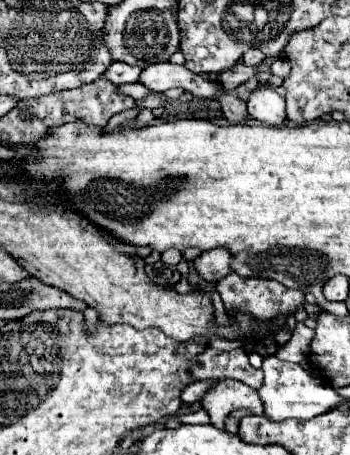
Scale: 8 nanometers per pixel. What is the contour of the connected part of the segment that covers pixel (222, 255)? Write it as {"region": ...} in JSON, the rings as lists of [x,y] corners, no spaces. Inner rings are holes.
{"region":[[[213,248],[195,260],[195,268],[207,282],[217,282],[231,272],[231,262],[233,258],[227,248]]]}

